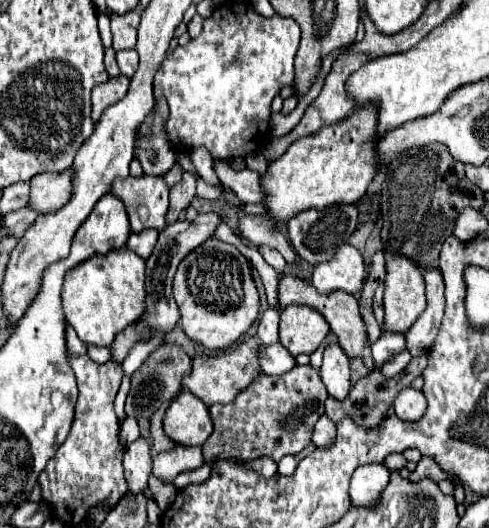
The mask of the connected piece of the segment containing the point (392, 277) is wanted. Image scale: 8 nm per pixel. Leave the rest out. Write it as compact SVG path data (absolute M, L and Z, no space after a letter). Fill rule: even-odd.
M393 256L385 264L385 326L383 330L405 332L425 310L423 272L411 258Z

